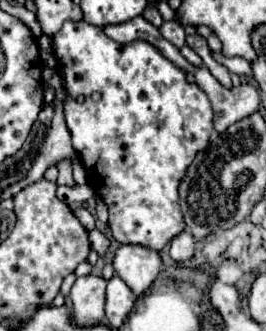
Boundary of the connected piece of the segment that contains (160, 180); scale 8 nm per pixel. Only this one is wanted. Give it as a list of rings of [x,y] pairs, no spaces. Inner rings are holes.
[[[67,20],[63,24],[53,36],[53,54],[57,60],[55,70],[63,78],[69,94],[63,112],[71,144],[91,180],[87,184],[109,208],[113,238],[119,244],[137,244],[159,252],[173,236],[185,230],[177,188],[197,152],[207,148],[213,132],[213,110],[207,94],[197,84],[189,84],[185,72],[167,60],[153,44],[145,40],[135,40],[131,44],[107,40],[101,28],[83,20]],[[93,94],[101,98],[93,100]],[[77,96],[85,96],[85,102],[77,104]]]

